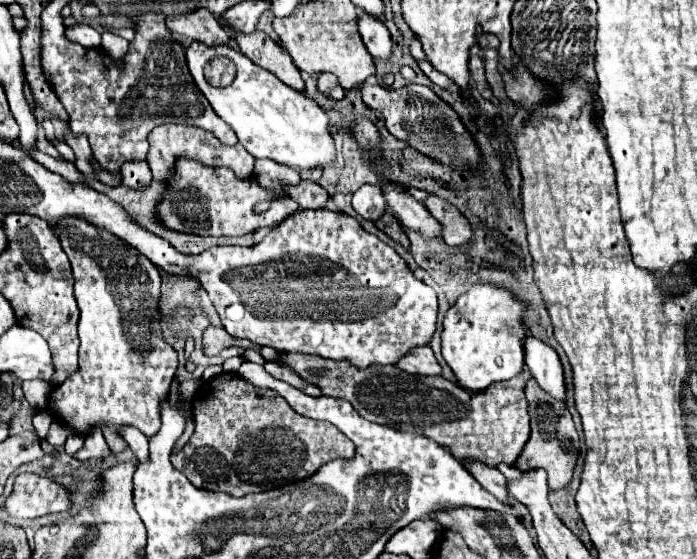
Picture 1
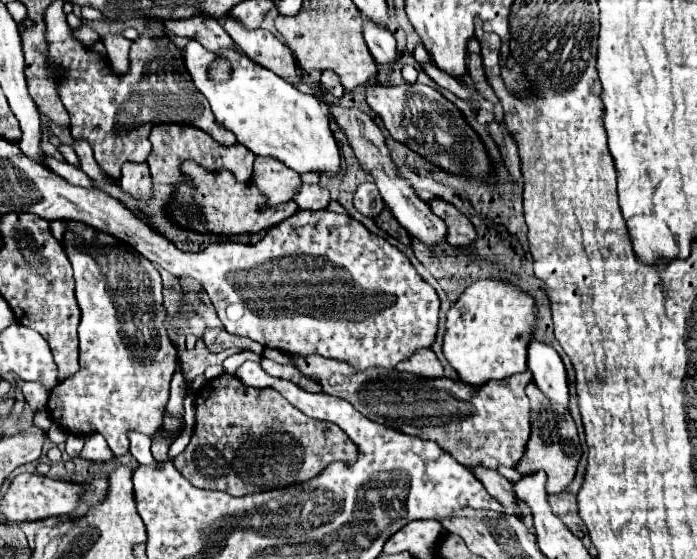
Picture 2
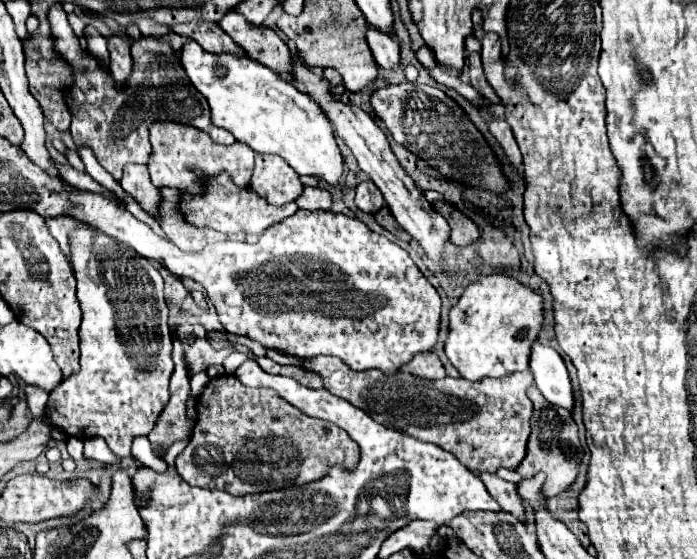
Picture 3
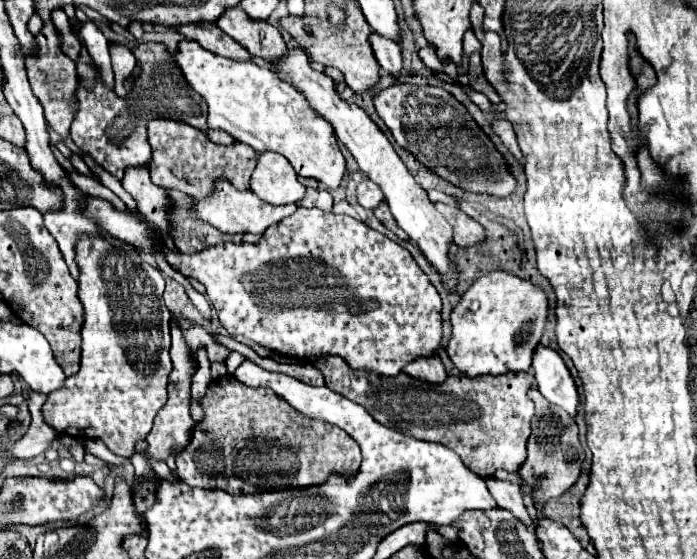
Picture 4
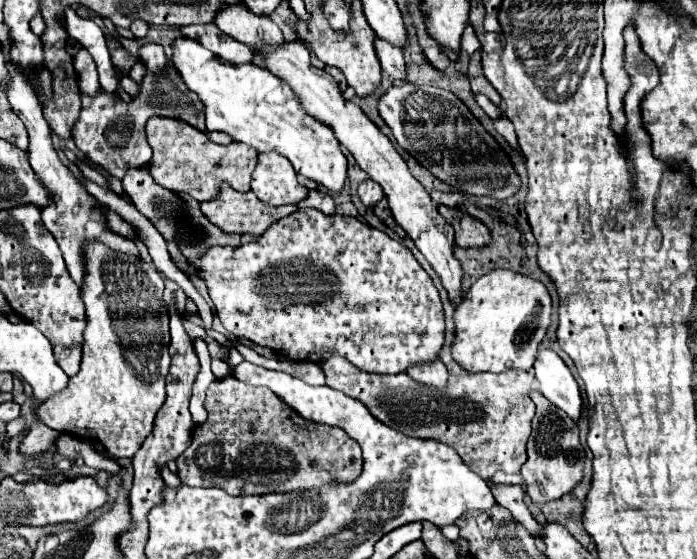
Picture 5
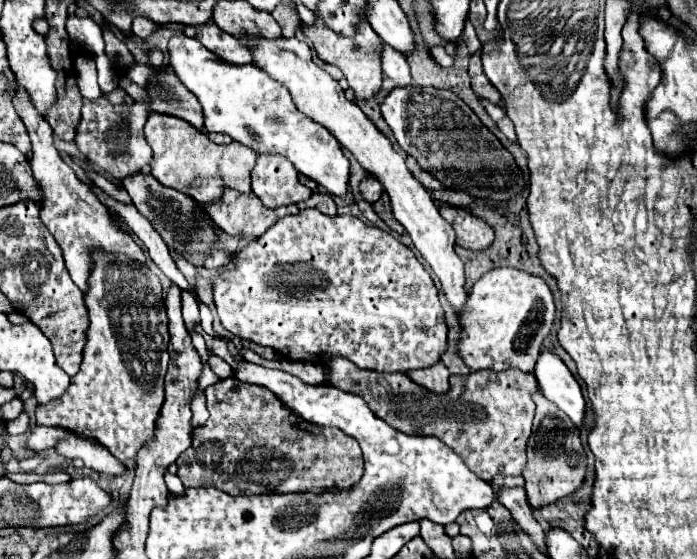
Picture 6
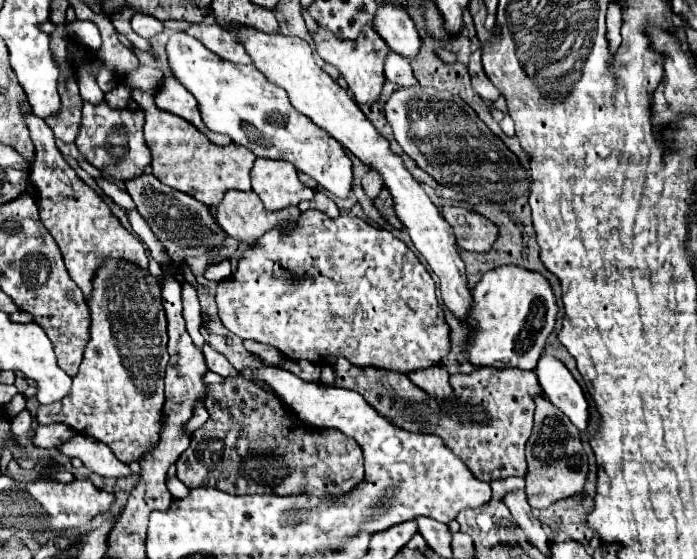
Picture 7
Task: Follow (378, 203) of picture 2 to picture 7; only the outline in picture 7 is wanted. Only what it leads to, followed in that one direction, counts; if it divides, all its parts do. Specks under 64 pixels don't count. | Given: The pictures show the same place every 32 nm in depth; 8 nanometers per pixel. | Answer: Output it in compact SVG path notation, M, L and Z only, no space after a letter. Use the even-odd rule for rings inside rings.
M368 170L366 176L362 178L362 188L364 188L364 192L366 192L366 196L370 200L376 200L376 196L382 190L382 178L380 178L380 174L374 172L374 170Z

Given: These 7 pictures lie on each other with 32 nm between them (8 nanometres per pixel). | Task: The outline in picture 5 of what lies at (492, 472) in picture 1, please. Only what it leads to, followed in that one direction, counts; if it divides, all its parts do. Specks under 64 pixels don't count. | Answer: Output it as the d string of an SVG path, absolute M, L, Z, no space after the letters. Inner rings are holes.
M488 480L488 486L492 488L494 500L496 500L500 506L508 508L508 510L512 512L512 516L514 516L520 524L524 524L524 528L528 528L528 530L536 536L536 540L540 542L540 530L542 530L542 526L534 520L534 516L532 516L532 514L528 512L528 508L526 508L522 486L494 484L492 480Z

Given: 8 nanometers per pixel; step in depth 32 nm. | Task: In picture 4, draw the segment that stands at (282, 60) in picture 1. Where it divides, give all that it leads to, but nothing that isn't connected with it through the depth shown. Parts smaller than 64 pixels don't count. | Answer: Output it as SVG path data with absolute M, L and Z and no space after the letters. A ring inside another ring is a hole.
M238 6L228 8L216 24L238 44L244 44L252 58L262 58L268 64L272 64L276 56L284 56L284 52L288 50L276 26L250 20Z

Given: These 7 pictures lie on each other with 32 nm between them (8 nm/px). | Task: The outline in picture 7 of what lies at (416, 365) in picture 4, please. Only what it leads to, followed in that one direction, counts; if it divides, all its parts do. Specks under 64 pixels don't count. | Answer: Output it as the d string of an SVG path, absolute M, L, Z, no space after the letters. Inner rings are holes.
M438 364L436 368L424 368L424 370L416 370L416 372L410 372L408 378L418 384L424 392L436 396L436 398L446 398L452 394L452 386L448 384L448 370Z

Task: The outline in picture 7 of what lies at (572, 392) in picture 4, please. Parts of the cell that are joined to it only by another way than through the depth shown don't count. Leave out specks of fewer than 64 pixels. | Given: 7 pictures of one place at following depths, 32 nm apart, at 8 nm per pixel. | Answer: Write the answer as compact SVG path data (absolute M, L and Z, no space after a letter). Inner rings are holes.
M542 354L536 366L544 396L558 406L578 430L588 426L588 402L570 370L552 354Z

